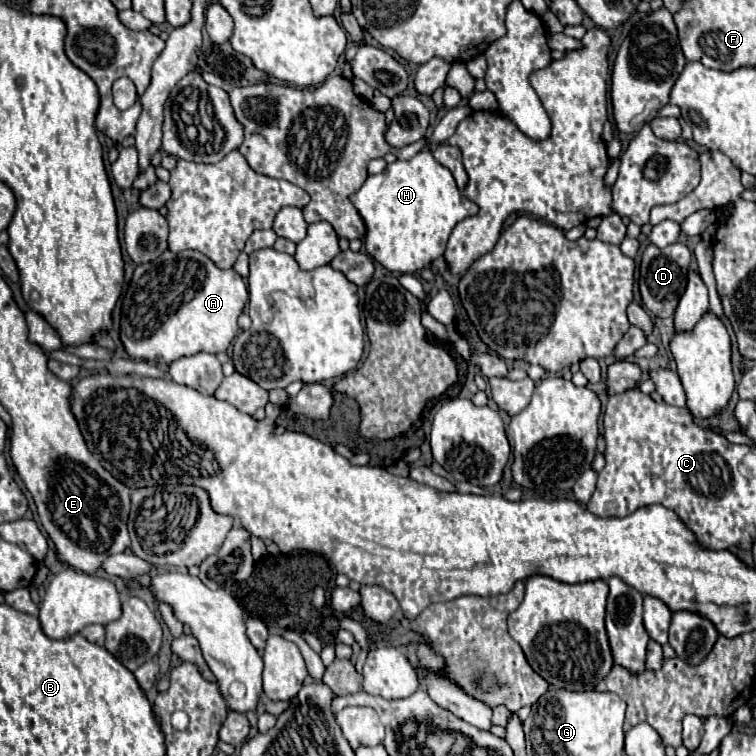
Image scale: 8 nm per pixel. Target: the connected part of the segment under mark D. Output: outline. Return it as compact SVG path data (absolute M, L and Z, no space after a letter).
M649 244L643 252L643 262L639 268L639 290L641 290L641 298L643 304L647 306L647 310L651 310L655 316L659 318L667 318L673 316L679 298L685 292L687 286L687 270L689 270L689 260L691 260L691 252L685 244L671 244L667 248L657 248L653 244Z

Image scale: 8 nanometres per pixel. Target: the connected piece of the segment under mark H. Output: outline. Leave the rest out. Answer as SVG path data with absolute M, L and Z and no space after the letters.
M419 152L411 160L387 164L381 174L365 180L361 190L351 196L351 202L367 226L367 252L387 270L399 274L413 274L443 256L455 224L479 212L477 204L459 192L451 172L431 152Z

